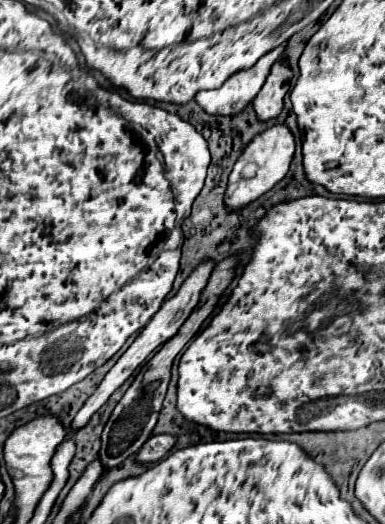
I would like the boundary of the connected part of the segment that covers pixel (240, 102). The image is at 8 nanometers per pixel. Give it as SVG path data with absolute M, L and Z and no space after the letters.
M283 48L267 52L251 70L239 70L223 86L215 90L201 90L195 94L195 102L207 114L235 114L241 112L261 90L273 62L283 54Z

